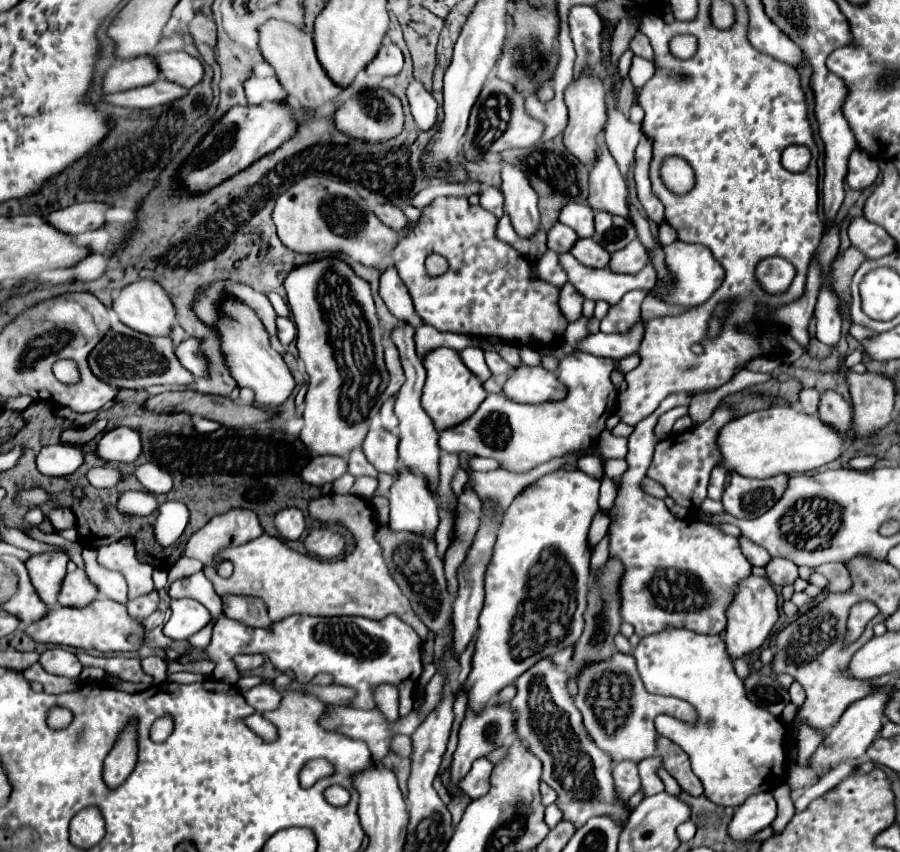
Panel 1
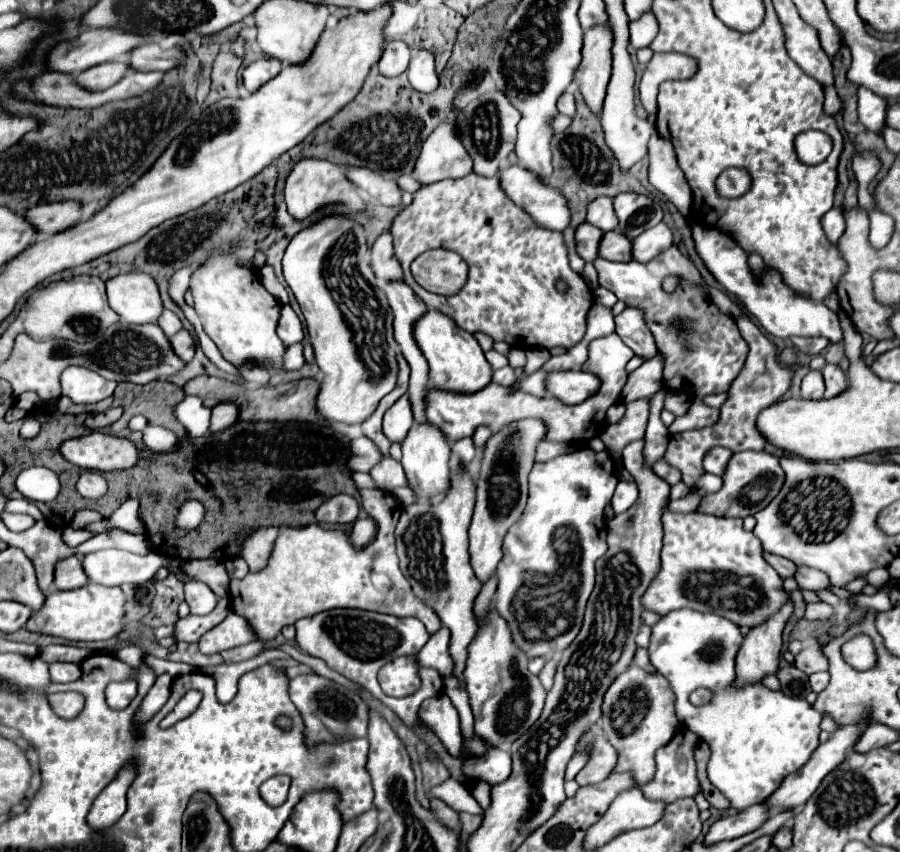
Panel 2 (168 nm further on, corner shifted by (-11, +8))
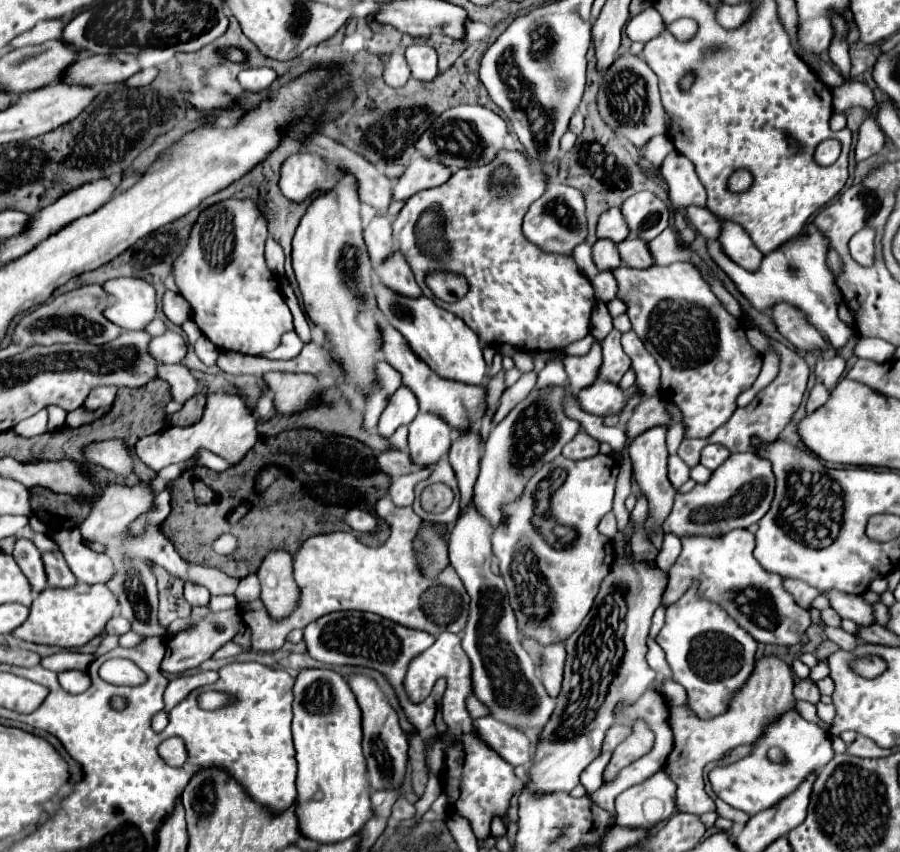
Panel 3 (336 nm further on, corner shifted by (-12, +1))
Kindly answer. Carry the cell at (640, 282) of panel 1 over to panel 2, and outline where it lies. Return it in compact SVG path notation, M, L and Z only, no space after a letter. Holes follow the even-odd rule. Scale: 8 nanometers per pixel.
M677 246L667 248L647 264L639 264L633 260L607 262L603 258L597 258L593 260L593 266L599 274L599 284L603 288L611 290L627 306L643 308L647 316L647 326L655 336L655 344L665 354L665 386L673 392L685 392L691 400L689 412L681 418L675 418L675 422L669 426L669 432L675 434L711 426L719 418L719 410L705 406L701 398L707 394L727 392L731 382L743 368L749 352L749 344L743 340L735 320L721 314L719 308L711 304L707 294L693 286L701 282L701 276L695 270L695 266L687 260L687 256L679 252ZM669 274L685 278L687 284L673 294L665 294L661 290L661 282ZM683 344L691 344L691 352L687 352L687 356L683 356L681 352Z

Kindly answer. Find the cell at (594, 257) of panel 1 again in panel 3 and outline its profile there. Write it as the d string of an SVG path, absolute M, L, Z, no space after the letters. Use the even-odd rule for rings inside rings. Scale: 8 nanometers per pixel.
M626 239L626 241L618 243L618 251L628 267L646 269L646 267L654 265L654 257L644 239Z

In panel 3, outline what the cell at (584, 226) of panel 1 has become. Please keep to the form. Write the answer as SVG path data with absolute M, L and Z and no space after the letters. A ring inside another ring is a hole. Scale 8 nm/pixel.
M608 209L604 211L604 215L600 215L600 221L598 221L598 237L602 239L610 239L614 243L620 243L628 237L630 229L626 225L626 219L624 215L620 213L620 209Z

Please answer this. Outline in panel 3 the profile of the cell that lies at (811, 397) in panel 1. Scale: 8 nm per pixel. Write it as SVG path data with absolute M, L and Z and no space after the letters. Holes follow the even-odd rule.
M816 383L814 389L810 391L810 397L808 397L808 403L806 403L806 411L808 413L816 411L818 407L822 407L828 401L828 397L830 397L830 391L822 383Z

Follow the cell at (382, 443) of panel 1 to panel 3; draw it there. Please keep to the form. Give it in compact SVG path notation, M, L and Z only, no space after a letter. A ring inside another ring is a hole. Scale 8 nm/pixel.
M398 387L398 391L388 399L386 409L378 421L378 435L390 437L400 425L410 425L418 415L418 399L408 387Z

